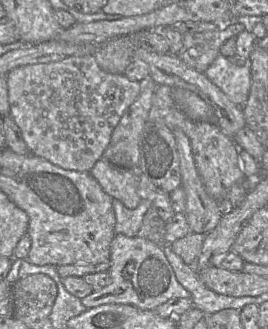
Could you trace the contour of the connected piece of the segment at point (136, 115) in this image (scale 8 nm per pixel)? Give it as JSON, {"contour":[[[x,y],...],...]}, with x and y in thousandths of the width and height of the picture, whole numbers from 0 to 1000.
{"contour":[[[560,231],[519,252],[519,292],[466,337],[425,389],[410,435],[381,474],[384,483],[433,505],[507,514],[511,520],[522,413],[552,365],[567,295],[590,261]]]}

